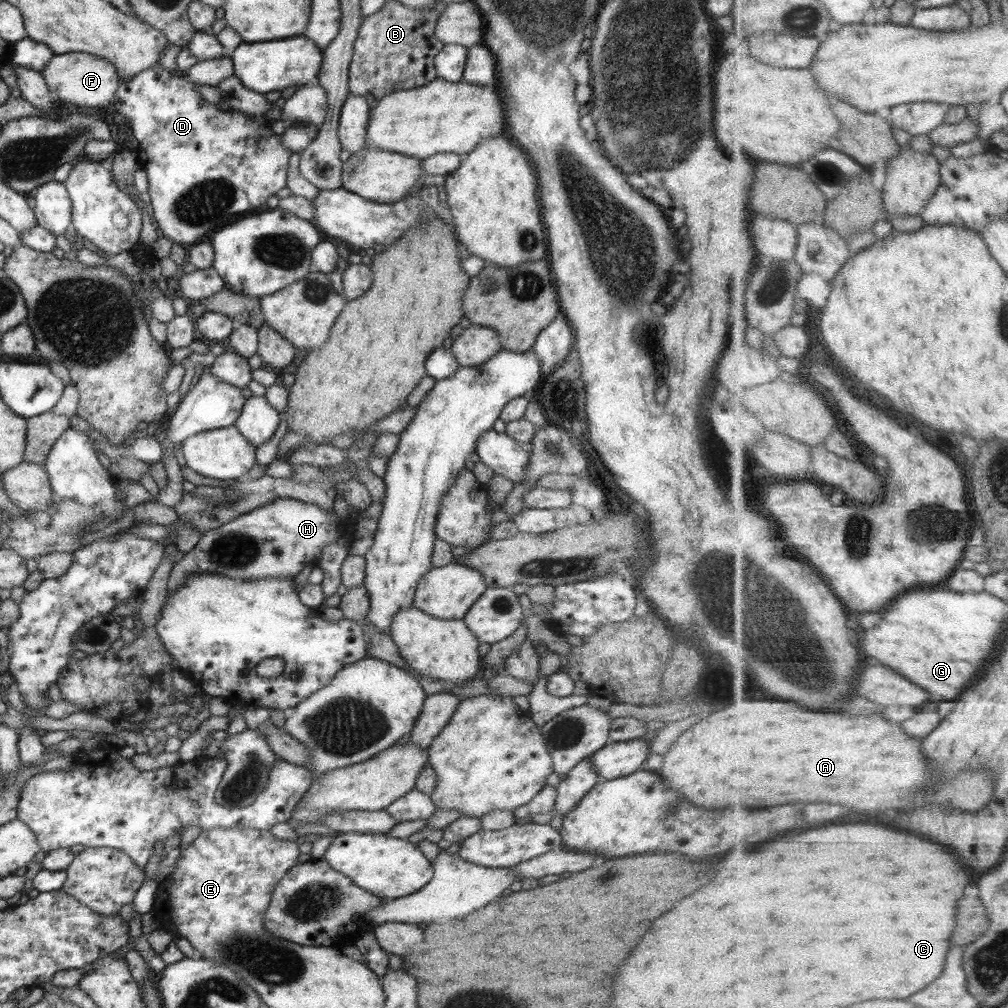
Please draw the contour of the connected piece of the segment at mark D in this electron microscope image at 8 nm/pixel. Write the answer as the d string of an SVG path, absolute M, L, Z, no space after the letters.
M160 64L152 66L150 70L140 72L136 74L134 78L121 82L117 88L115 99L113 100L114 108L120 112L122 117L126 118L126 124L130 126L132 131L132 137L138 141L137 156L144 171L148 175L148 194L150 195L150 202L152 205L152 216L158 224L159 231L162 232L164 238L172 240L174 243L178 243L184 248L192 245L196 245L200 242L200 238L208 232L219 232L220 228L232 224L238 220L238 216L247 216L253 214L267 203L268 198L276 195L282 190L286 190L287 183L287 171L289 168L289 159L293 153L290 149L282 145L280 136L276 135L267 126L261 126L255 120L254 115L246 115L239 111L231 110L219 110L216 105L205 102L198 94L199 85L186 79L184 73L174 74L170 70L162 67Z

